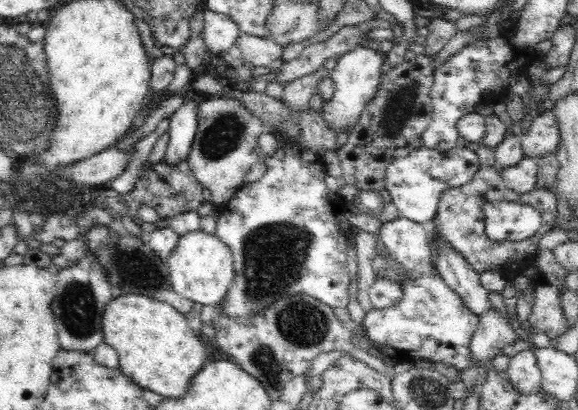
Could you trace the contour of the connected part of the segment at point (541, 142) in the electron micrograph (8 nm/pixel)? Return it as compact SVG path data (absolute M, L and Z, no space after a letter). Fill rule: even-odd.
M552 112L537 115L529 131L521 137L523 152L536 160L541 154L556 152L559 138L560 128L556 116Z

